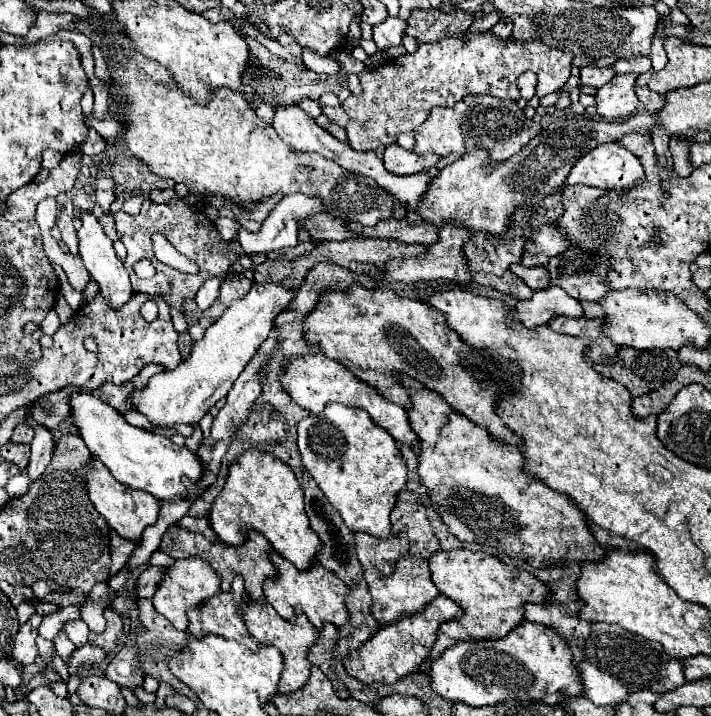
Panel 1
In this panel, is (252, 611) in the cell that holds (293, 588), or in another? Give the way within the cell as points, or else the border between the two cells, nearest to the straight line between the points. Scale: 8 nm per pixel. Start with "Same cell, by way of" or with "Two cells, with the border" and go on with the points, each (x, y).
Two cells, with the border (265, 599), (284, 620), (296, 623), (296, 616), (299, 612), (305, 614), (305, 617), (319, 631)

